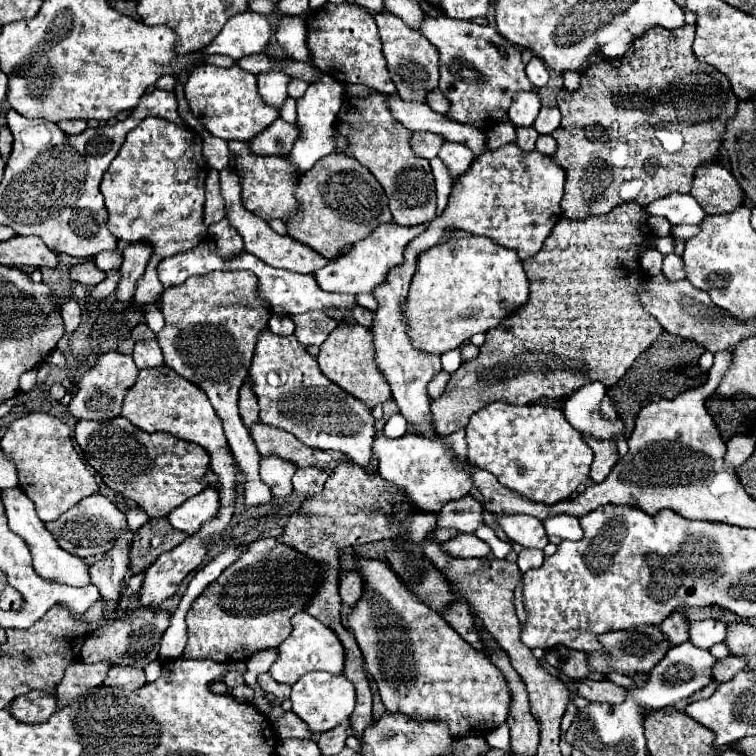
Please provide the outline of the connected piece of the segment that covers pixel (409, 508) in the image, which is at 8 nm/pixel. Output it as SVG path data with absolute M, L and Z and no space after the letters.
M339 465L335 473L327 479L327 485L323 487L323 497L311 497L311 501L303 501L303 505L289 517L283 533L277 537L277 541L289 545L291 549L307 555L319 565L321 571L321 581L317 585L315 597L305 605L305 611L319 619L323 625L327 625L341 641L345 649L345 667L343 675L353 681L357 689L357 705L355 713L351 715L351 729L355 737L361 737L367 725L373 723L371 715L371 687L363 669L363 657L359 651L359 645L355 637L341 625L341 597L338 593L339 581L339 561L337 551L343 547L343 543L371 543L371 541L381 541L381 539L393 539L393 537L403 537L403 541L409 541L409 517L417 513L415 505L407 501L407 495L401 489L395 489L389 481L383 477L367 475L363 467L359 465Z

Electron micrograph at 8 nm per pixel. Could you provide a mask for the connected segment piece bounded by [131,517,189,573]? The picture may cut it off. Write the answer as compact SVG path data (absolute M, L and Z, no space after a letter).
M167 517L149 519L137 533L131 545L131 569L133 573L145 571L161 553L171 551L183 543L189 535L171 527Z

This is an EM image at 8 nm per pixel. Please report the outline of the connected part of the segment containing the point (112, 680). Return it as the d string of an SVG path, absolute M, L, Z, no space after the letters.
M111 667L103 685L119 689L137 689L145 683L145 673L135 667Z

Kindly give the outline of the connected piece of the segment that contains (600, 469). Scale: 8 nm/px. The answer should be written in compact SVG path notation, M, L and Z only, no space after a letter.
M583 435L583 437L585 437L585 441L591 445L591 449L595 453L589 475L591 475L591 479L595 483L601 483L611 473L615 461L619 459L617 445L615 445L615 441L595 441L593 437L587 437L587 435Z

